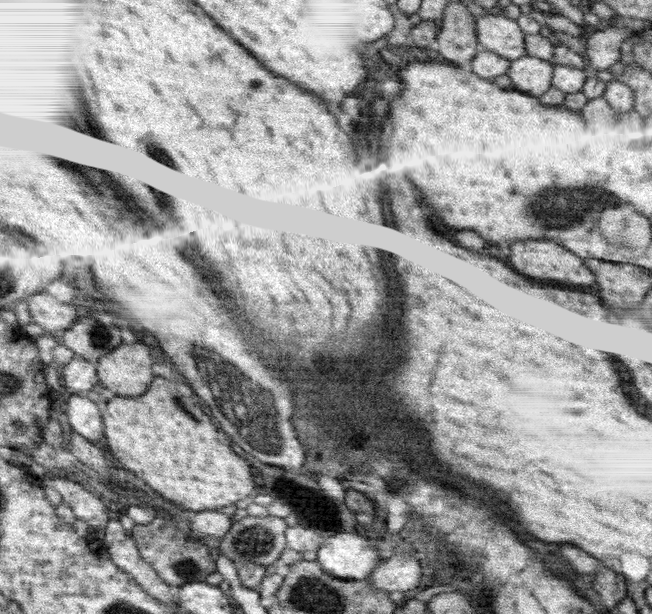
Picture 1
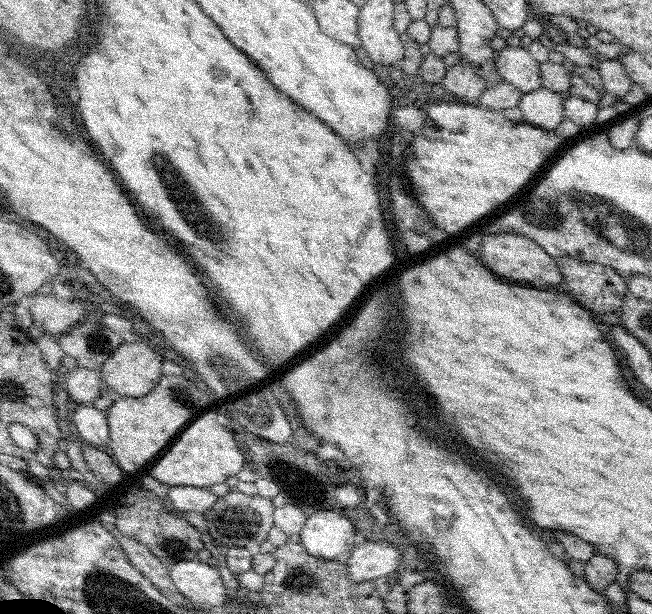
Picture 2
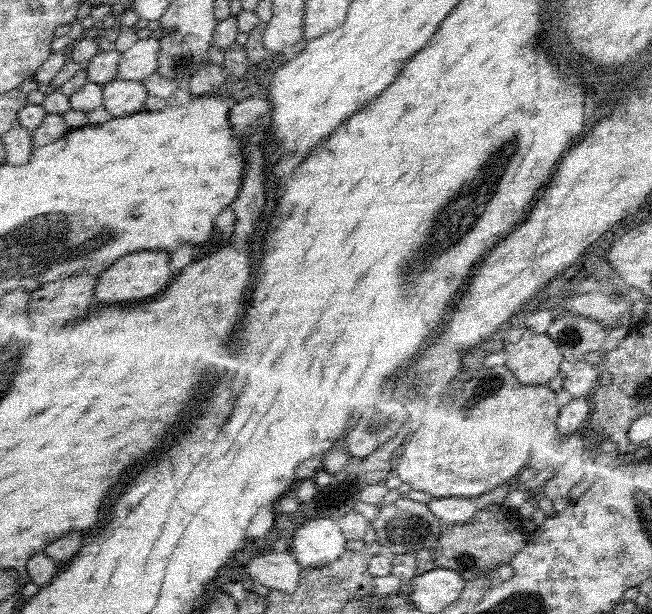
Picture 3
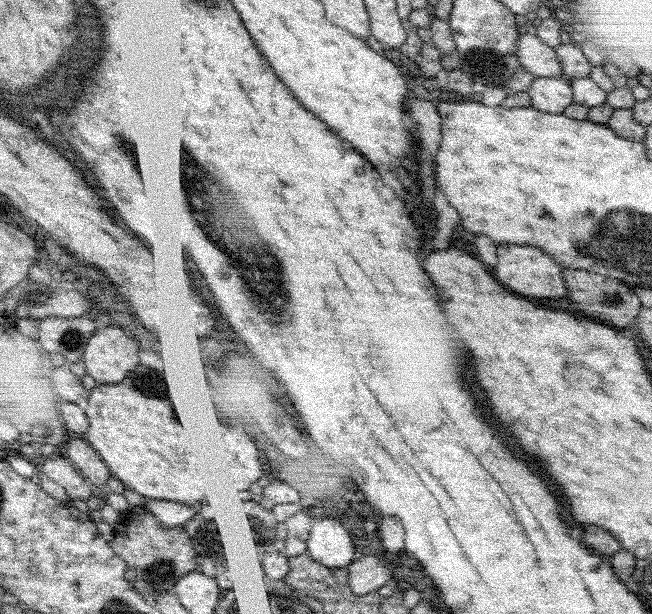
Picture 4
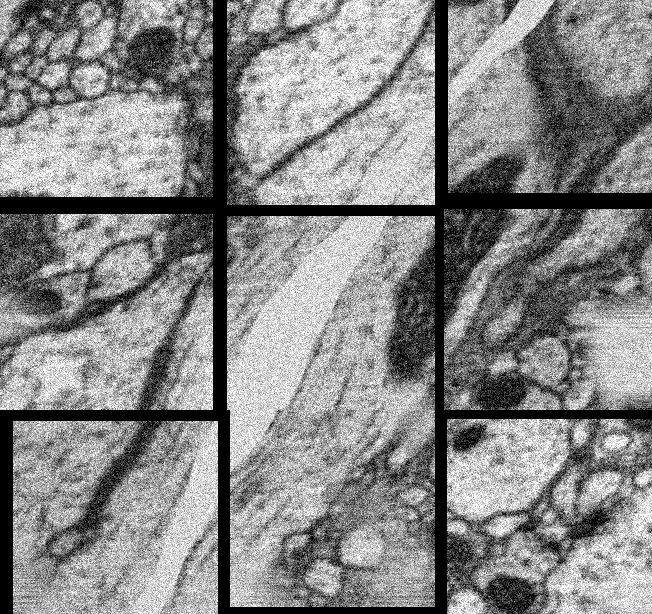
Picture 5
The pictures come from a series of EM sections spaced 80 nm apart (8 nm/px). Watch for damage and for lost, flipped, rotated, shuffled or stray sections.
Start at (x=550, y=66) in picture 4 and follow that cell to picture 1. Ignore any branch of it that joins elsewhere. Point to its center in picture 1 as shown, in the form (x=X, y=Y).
(x=496, y=33)

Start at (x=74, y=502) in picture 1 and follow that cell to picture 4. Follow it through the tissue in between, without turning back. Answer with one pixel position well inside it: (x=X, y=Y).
(x=57, y=469)

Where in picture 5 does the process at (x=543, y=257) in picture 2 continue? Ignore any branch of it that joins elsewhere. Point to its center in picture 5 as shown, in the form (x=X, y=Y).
(x=124, y=269)

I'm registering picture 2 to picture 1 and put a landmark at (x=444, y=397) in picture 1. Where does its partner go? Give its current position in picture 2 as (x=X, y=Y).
(x=428, y=368)

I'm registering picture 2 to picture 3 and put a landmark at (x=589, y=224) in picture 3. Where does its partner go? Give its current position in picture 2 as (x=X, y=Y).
(x=74, y=228)

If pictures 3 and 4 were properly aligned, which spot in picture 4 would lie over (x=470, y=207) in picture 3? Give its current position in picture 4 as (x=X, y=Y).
(x=204, y=203)

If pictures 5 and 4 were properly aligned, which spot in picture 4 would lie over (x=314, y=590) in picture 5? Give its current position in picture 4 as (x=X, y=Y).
(x=369, y=590)

